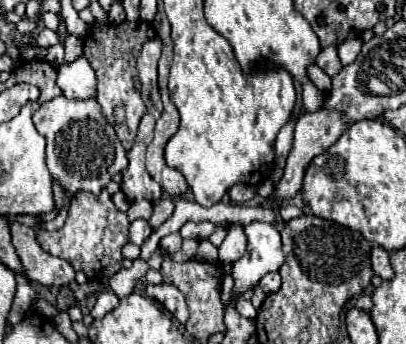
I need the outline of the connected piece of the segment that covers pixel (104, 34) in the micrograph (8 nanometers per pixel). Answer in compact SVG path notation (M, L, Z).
M127 21L121 25L105 25L105 27L91 29L83 41L85 57L87 57L89 65L93 67L93 71L97 73L97 81L99 81L97 83L97 103L101 105L101 113L105 115L109 125L113 125L125 151L131 149L135 135L137 135L139 121L145 113L145 105L143 105L141 93L139 93L141 87L137 81L135 61L141 51L143 39L147 39L147 35L155 35L155 29L151 27L151 23L147 23L147 21L129 23Z

